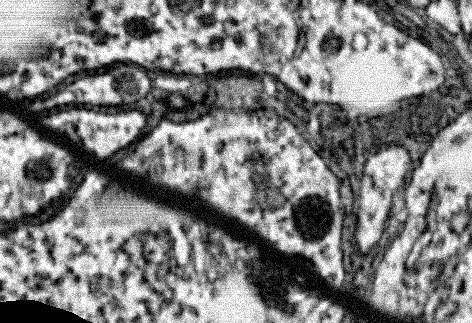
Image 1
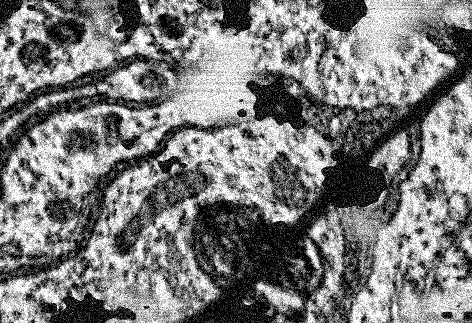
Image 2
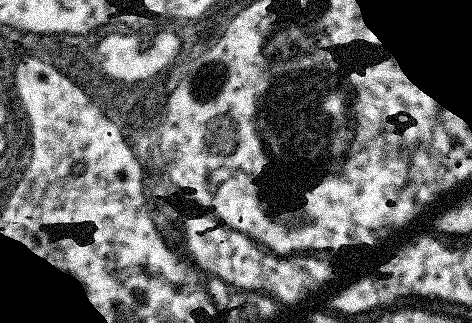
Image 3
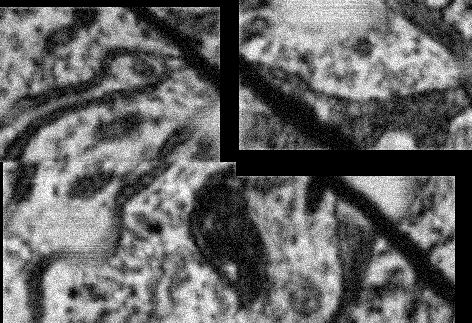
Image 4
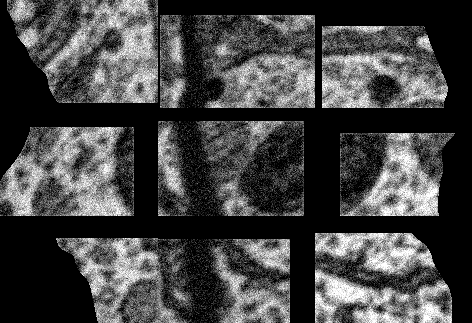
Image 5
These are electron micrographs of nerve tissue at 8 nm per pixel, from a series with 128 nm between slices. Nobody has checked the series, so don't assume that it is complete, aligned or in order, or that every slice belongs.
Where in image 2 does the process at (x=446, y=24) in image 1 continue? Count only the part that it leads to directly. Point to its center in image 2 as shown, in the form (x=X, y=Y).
(x=456, y=14)

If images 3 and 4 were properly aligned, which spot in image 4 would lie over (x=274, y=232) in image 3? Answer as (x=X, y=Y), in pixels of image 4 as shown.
(x=188, y=130)

